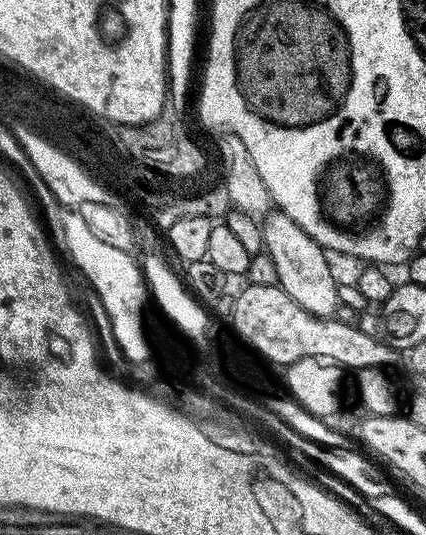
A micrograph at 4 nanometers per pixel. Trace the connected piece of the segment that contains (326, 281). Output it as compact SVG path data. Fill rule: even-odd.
M270 210L260 221L264 251L275 262L277 284L292 300L299 302L303 310L316 316L332 317L337 309L337 287L335 279L327 270L324 248L317 245L287 214L279 210Z

